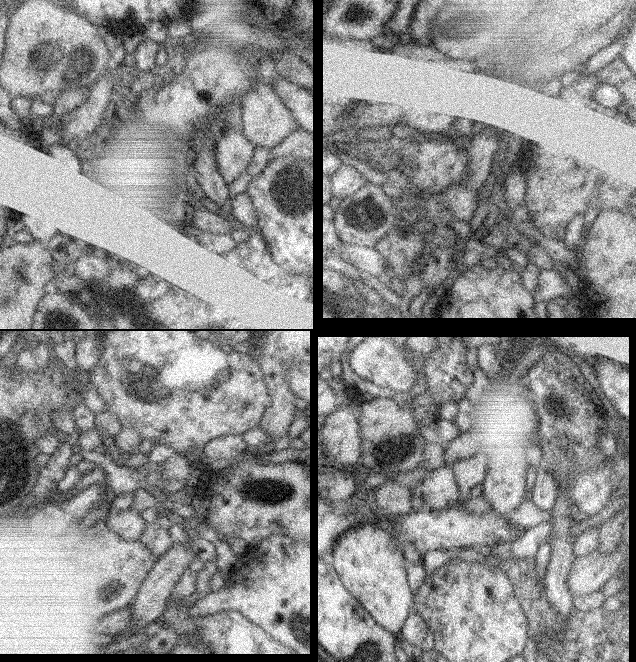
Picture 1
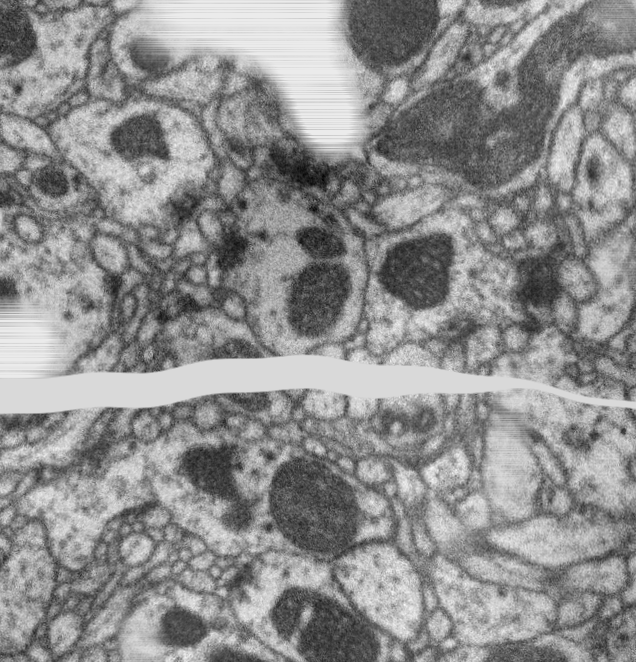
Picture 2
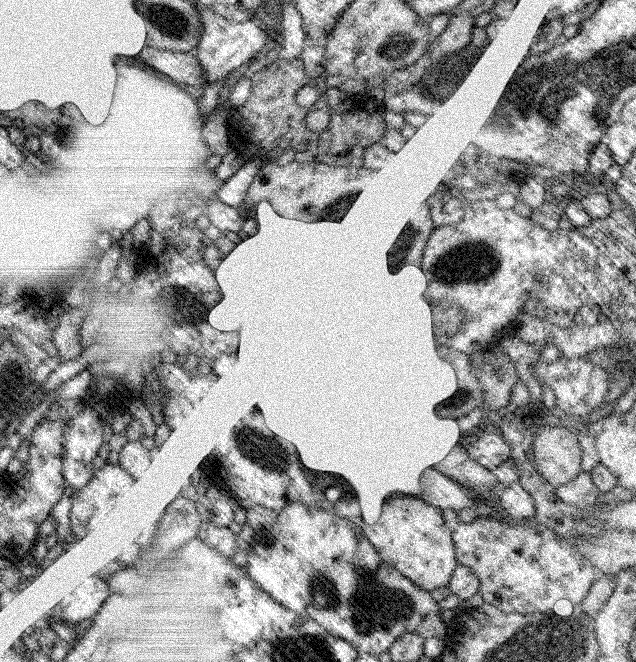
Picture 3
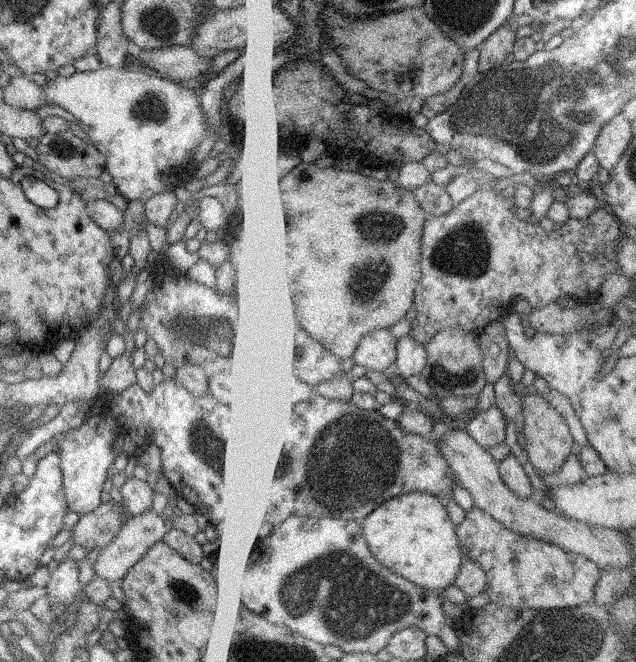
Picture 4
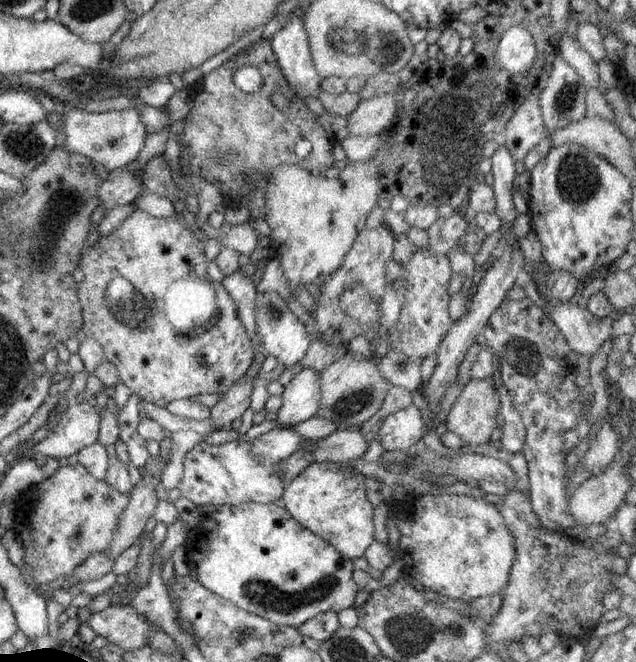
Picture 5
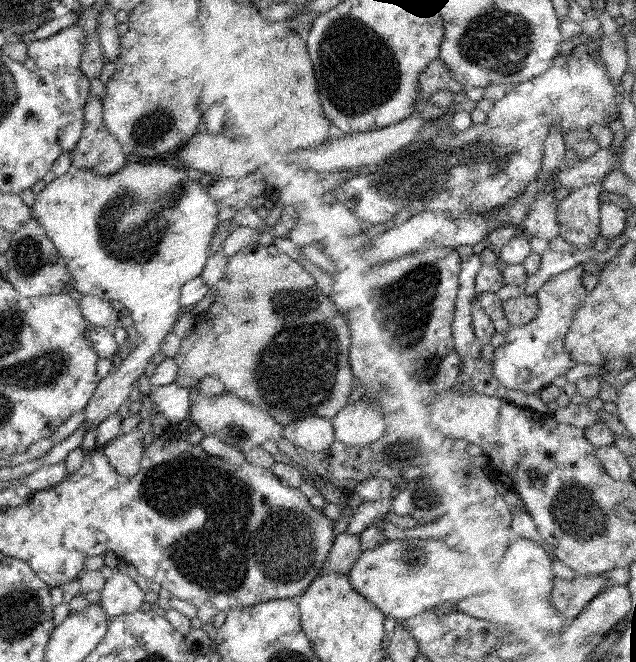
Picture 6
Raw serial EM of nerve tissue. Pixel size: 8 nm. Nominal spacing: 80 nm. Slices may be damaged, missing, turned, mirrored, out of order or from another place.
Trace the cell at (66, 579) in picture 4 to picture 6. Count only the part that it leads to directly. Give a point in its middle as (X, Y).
(77, 636)

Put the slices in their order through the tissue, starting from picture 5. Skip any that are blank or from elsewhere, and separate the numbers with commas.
5, 1, 3, 4, 2, 6

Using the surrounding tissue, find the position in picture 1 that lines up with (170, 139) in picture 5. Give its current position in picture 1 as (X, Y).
(505, 199)

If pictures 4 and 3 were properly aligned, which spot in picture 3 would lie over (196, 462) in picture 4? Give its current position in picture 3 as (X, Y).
(226, 448)

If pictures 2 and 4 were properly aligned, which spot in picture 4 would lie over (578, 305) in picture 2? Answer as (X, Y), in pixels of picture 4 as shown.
(618, 270)

